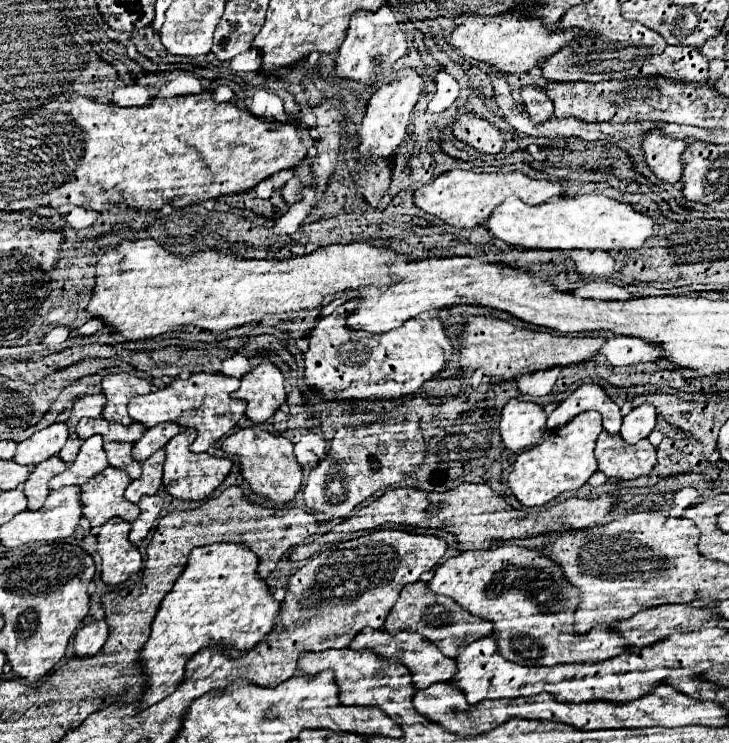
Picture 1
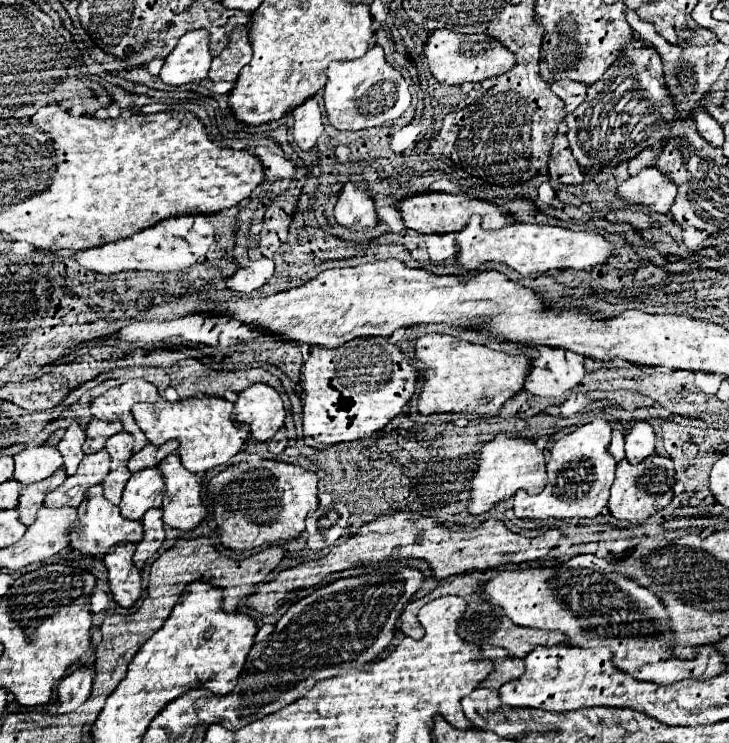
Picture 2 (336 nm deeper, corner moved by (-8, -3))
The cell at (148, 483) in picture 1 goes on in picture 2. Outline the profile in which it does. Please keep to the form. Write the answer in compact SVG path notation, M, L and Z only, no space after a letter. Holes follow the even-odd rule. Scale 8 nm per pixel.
M158 468L140 470L140 474L132 474L128 480L122 502L120 514L128 520L140 520L146 510L160 508L164 498L164 478Z

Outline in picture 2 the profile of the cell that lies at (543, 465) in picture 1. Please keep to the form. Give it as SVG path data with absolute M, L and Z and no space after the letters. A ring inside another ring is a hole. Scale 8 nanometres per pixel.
M592 420L574 432L556 440L550 450L550 462L546 464L548 484L546 488L530 496L526 490L518 490L514 496L516 518L594 518L608 502L610 486L614 482L616 460L608 452L612 440L612 426L608 420Z

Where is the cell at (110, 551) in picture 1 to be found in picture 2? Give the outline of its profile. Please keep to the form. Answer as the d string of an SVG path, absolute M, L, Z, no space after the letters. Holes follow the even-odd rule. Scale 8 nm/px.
M118 544L106 556L104 564L108 568L108 582L114 600L122 608L130 608L142 594L142 578L140 570L132 562L132 554L136 544Z

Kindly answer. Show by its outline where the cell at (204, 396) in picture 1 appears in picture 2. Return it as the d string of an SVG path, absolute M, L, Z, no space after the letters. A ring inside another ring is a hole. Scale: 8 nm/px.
M196 396L178 400L174 404L160 398L152 404L132 406L132 414L150 444L160 446L166 440L176 438L180 442L178 456L182 460L182 466L190 472L206 472L218 464L226 464L248 440L248 426L232 418L234 404L220 396Z

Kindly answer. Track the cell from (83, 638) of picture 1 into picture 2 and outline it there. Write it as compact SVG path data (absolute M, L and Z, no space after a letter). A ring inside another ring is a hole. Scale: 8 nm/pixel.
M80 666L70 676L66 676L58 686L60 708L56 710L56 714L66 714L76 710L90 696L94 676L96 676L94 666Z

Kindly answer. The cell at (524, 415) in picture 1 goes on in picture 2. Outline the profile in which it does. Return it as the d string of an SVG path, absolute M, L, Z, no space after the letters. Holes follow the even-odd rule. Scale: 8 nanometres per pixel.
M496 434L494 440L490 440L480 454L480 466L472 480L472 498L468 504L468 510L472 514L482 514L492 508L492 504L498 504L500 500L510 498L516 494L516 490L524 488L528 494L536 490L536 494L546 486L548 476L544 468L544 452L536 446L532 438L526 436L508 436L508 434Z

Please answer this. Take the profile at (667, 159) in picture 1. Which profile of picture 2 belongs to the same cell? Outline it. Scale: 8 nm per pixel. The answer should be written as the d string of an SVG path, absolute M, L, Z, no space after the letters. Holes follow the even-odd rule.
M656 166L642 168L618 186L618 194L632 204L648 206L654 212L666 214L676 198L676 184Z

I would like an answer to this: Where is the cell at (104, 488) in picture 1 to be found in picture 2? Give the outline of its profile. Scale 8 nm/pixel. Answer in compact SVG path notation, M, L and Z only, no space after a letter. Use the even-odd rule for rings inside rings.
M96 484L84 496L80 518L76 520L76 526L70 532L70 546L88 556L104 556L108 552L108 548L118 542L140 542L142 534L144 534L142 524L136 520L122 518L120 508L104 498L102 484Z

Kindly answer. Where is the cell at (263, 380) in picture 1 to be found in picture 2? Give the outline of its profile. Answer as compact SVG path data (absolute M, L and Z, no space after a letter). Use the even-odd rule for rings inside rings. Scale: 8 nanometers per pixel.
M252 384L238 394L234 404L234 418L250 426L252 438L258 442L270 440L284 426L284 402L280 394L268 384Z

